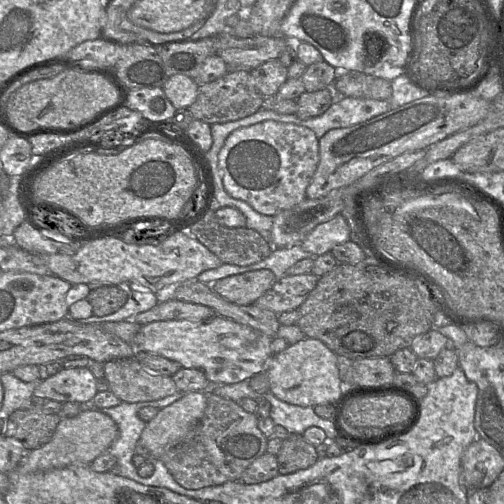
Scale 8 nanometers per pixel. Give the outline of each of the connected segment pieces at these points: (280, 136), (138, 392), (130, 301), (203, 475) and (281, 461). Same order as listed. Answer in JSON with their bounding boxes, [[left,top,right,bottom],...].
[[218,120,319,216],[104,357,179,403],[79,281,158,324],[159,394,268,489],[276,434,319,475]]

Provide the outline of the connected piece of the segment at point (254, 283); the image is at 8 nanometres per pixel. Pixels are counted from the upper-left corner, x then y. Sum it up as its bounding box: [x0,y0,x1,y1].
[211,269,276,305]

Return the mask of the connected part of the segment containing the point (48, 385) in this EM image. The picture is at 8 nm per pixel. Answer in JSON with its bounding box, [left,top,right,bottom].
[34,367,98,404]

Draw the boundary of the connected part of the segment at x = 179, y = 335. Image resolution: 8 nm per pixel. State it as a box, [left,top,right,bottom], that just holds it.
[135,315,272,384]

